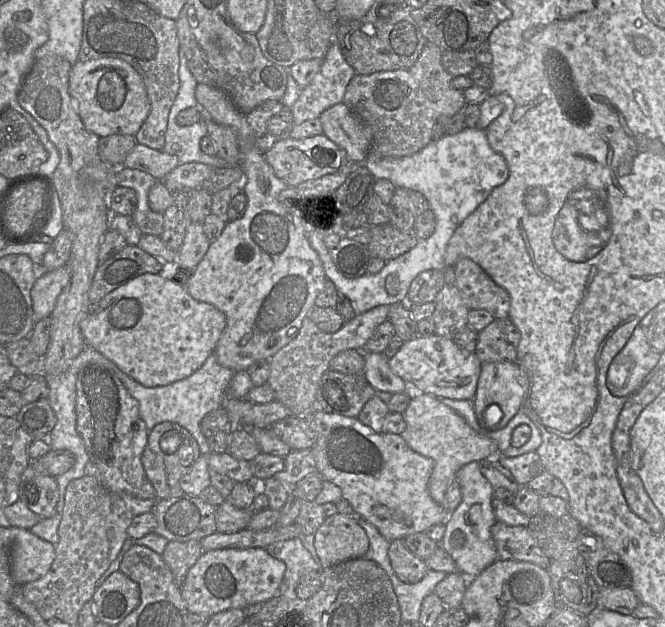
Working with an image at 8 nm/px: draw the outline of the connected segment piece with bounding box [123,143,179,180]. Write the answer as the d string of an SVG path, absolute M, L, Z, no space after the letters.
M136 143L123 162L123 167L146 172L157 180L161 180L178 165L178 158L175 155L139 143Z

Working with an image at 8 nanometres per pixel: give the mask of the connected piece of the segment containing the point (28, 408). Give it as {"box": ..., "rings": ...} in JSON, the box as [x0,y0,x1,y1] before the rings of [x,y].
{"box":[15,399,56,439],"rings":[[[48,399],[24,404],[15,419],[34,439],[47,438],[56,424],[56,416]]]}

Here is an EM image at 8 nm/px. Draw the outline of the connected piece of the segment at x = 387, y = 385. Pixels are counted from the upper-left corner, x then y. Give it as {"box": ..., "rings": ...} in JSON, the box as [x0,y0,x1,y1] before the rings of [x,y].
{"box":[363,353,406,394],"rings":[[[366,353],[363,376],[379,391],[391,394],[406,392],[405,381],[394,374],[384,353]]]}

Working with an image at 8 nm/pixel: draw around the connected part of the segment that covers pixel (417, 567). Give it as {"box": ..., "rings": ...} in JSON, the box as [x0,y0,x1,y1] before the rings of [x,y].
{"box":[388,540,429,583],"rings":[[[403,540],[390,542],[388,557],[394,573],[404,583],[421,581],[429,570],[426,562],[413,555]]]}

